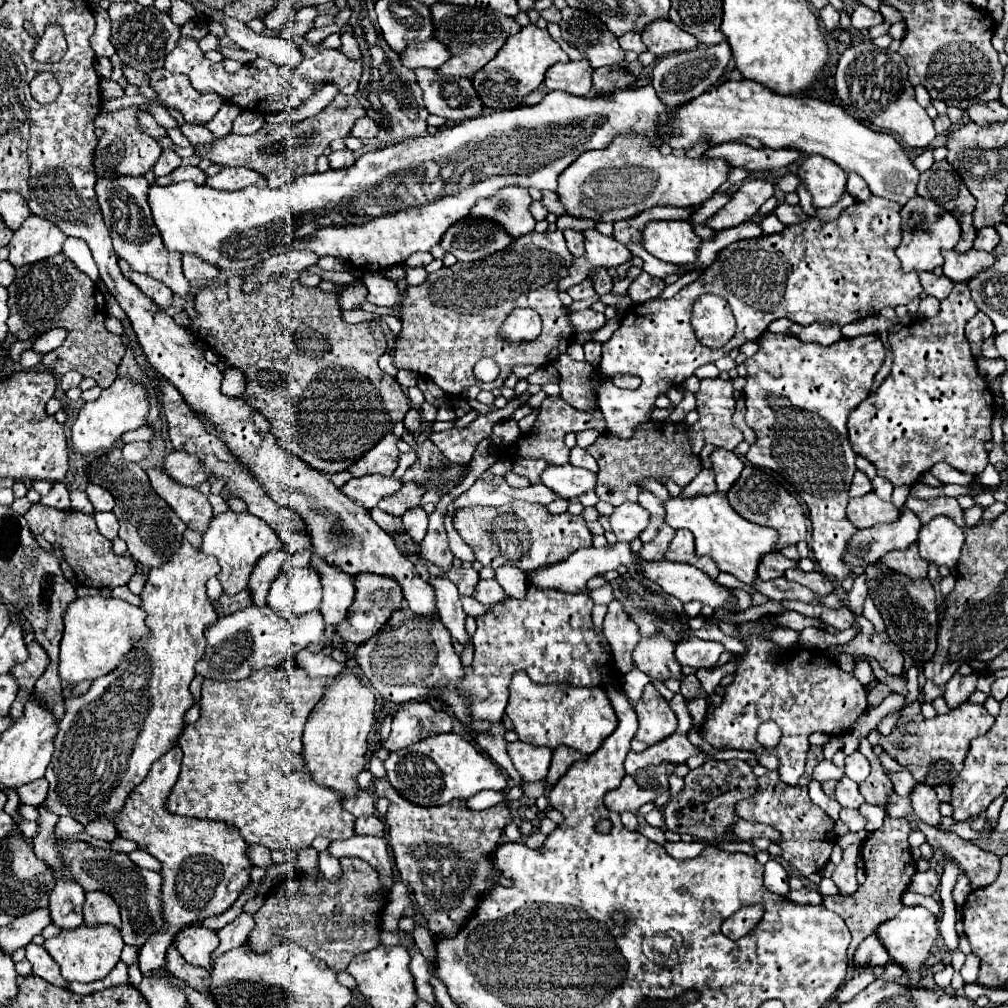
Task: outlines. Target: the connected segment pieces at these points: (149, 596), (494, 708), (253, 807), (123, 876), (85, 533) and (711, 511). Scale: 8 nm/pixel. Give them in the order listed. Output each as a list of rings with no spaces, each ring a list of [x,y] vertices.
[[[182,540],[170,562],[148,568],[148,578],[140,594],[140,608],[146,612],[146,626],[150,630],[148,638],[140,640],[138,648],[126,654],[126,660],[114,672],[94,680],[86,694],[66,700],[66,714],[58,722],[58,736],[54,736],[56,748],[46,768],[46,780],[50,782],[46,808],[50,812],[70,814],[80,822],[92,822],[102,814],[114,818],[122,810],[128,792],[146,778],[152,762],[176,746],[184,726],[184,714],[192,706],[188,688],[194,678],[194,664],[204,656],[204,630],[218,618],[206,596],[206,582],[218,572],[220,568],[214,556],[202,554],[188,540]]]
[[[530,588],[524,600],[506,598],[504,602],[492,604],[486,614],[476,618],[476,650],[474,662],[464,668],[464,678],[458,684],[446,684],[448,690],[458,692],[470,700],[472,732],[490,734],[494,722],[502,722],[504,708],[509,699],[509,685],[514,672],[524,670],[536,684],[568,684],[568,686],[604,686],[604,672],[612,670],[612,654],[604,652],[602,638],[594,632],[592,624],[592,600],[586,592],[566,594],[558,590]]]
[[[288,658],[278,668],[258,670],[242,682],[206,680],[202,686],[200,718],[196,724],[186,726],[178,742],[184,752],[182,770],[166,798],[166,810],[176,816],[226,822],[238,828],[248,844],[262,844],[268,850],[308,848],[316,836],[326,836],[330,840],[352,838],[356,816],[338,804],[332,790],[314,784],[302,766],[304,722],[332,680],[334,676],[310,678],[294,658]]]
[[[66,842],[62,846],[62,858],[68,870],[72,872],[74,880],[84,888],[84,890],[102,890],[110,894],[122,914],[122,940],[124,944],[130,946],[142,946],[152,932],[158,932],[164,924],[162,914],[160,914],[160,884],[162,876],[152,870],[144,870],[130,862],[126,854],[118,854],[112,850],[104,848],[94,848],[86,842]]]
[[[34,504],[30,508],[28,528],[32,534],[42,536],[46,542],[62,548],[66,562],[72,566],[76,580],[82,586],[88,586],[88,588],[124,586],[136,572],[136,562],[130,556],[116,556],[112,552],[112,542],[98,532],[94,516],[90,514],[82,514],[76,510],[56,510],[44,504]]]
[[[720,492],[694,498],[674,496],[664,502],[664,508],[668,526],[676,530],[686,528],[694,534],[698,556],[710,556],[722,572],[736,576],[744,584],[752,584],[756,580],[756,568],[760,564],[760,558],[768,552],[774,552],[776,548],[778,532],[774,528],[744,520],[738,512],[734,512],[734,508],[730,508],[730,502]]]

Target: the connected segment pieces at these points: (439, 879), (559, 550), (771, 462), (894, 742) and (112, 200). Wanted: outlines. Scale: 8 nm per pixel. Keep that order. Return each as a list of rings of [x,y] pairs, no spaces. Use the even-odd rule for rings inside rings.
[[[374,780],[374,794],[390,802],[386,812],[388,842],[394,850],[400,878],[412,886],[428,930],[444,938],[456,936],[472,918],[482,896],[494,888],[494,884],[506,880],[496,874],[492,856],[500,844],[504,826],[512,822],[512,810],[504,802],[482,812],[468,810],[464,802],[420,808],[394,792],[388,780]],[[462,866],[470,866],[470,870]]]
[[[522,500],[500,508],[458,508],[454,514],[454,528],[474,550],[476,560],[490,568],[514,564],[528,572],[544,564],[564,560],[570,556],[570,552],[576,552],[576,548],[592,546],[592,534],[588,532],[586,520],[582,516],[572,516],[568,512],[558,516],[544,514],[542,504],[526,504]]]
[[[764,332],[759,337],[760,348],[755,355],[745,360],[748,375],[744,386],[746,398],[746,422],[756,434],[756,442],[750,446],[746,458],[754,466],[776,470],[792,480],[792,486],[800,492],[812,518],[812,552],[822,572],[844,580],[850,576],[850,568],[842,562],[850,536],[856,534],[856,526],[846,516],[848,490],[856,472],[856,454],[848,442],[846,420],[848,414],[870,394],[874,376],[884,364],[886,350],[878,334],[866,334],[856,338],[844,338],[832,346],[808,344],[790,334]]]
[[[962,702],[958,708],[950,710],[944,716],[934,716],[932,720],[922,720],[920,724],[900,724],[888,736],[880,736],[878,744],[890,758],[906,766],[918,782],[930,786],[948,784],[952,780],[952,774],[958,774],[962,770],[962,762],[968,754],[970,740],[986,734],[992,724],[994,718],[986,712],[984,706]]]
[[[118,176],[118,178],[102,178],[96,182],[96,194],[98,194],[98,204],[104,214],[104,222],[110,230],[114,250],[120,258],[124,258],[136,272],[154,276],[156,280],[164,282],[174,294],[184,296],[190,288],[188,280],[182,274],[182,260],[176,252],[166,250],[162,244],[160,232],[152,220],[150,206],[146,200],[146,190],[148,190],[148,180],[144,176],[132,178],[132,176]]]

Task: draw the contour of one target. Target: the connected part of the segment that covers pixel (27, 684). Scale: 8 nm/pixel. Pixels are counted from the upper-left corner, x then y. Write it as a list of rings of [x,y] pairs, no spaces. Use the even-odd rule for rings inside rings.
[[[38,642],[28,644],[28,654],[30,654],[30,656],[28,656],[26,662],[22,662],[22,664],[18,664],[18,666],[14,666],[14,668],[10,670],[10,674],[18,680],[18,688],[20,688],[16,700],[14,700],[14,704],[12,704],[12,708],[10,708],[10,716],[12,716],[14,720],[22,716],[24,706],[26,706],[26,702],[30,700],[30,694],[32,694],[32,690],[34,690],[36,680],[44,674],[46,666],[48,666],[48,654],[44,652],[44,648],[42,648]]]

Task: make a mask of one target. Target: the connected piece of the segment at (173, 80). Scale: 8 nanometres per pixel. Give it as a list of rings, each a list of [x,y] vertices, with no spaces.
[[[154,70],[150,74],[152,88],[158,98],[184,114],[190,124],[206,124],[220,110],[224,100],[218,94],[200,94],[192,88],[190,78],[184,74],[172,74],[166,70]]]

